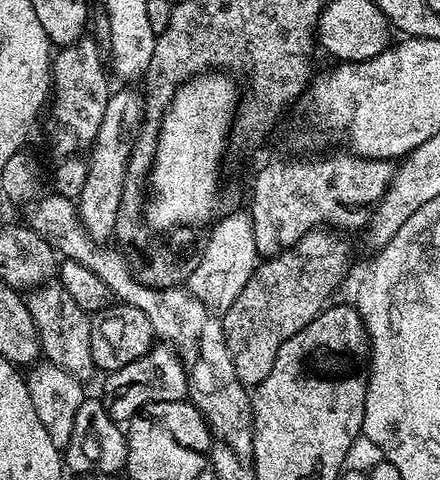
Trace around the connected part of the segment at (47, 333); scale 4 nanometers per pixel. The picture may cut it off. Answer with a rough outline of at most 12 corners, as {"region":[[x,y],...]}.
{"region":[[59,282],[26,299],[43,359],[87,378],[90,313]]}

